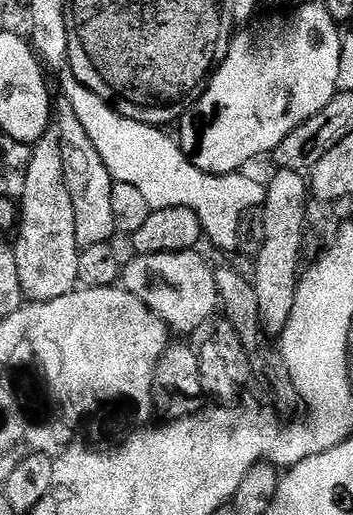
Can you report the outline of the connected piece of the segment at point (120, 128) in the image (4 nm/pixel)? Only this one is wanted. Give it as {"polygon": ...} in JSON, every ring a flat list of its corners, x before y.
{"polygon":[[67,77,63,87,67,90,64,91,65,98,73,105,73,113,77,113,77,121,85,125,89,141,97,145,97,153,101,153,101,161,105,161,105,169,109,169,114,182,136,187,154,210,170,207,193,209,208,240,212,239,223,251,234,252,238,248,239,229,245,223,243,214,250,207,262,208,267,196,266,186,262,182,259,184,257,180,250,179,247,173,210,175,197,169,184,151,178,149,155,151,151,155,151,139,161,134,160,128,126,119,120,111,73,77]]}

